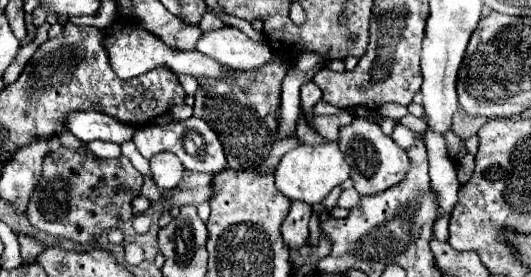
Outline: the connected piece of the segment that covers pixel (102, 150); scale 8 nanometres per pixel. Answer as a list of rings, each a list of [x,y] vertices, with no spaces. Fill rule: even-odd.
[[[90,142],[86,146],[94,156],[100,156],[100,158],[118,158],[120,156],[120,148],[112,142]]]

